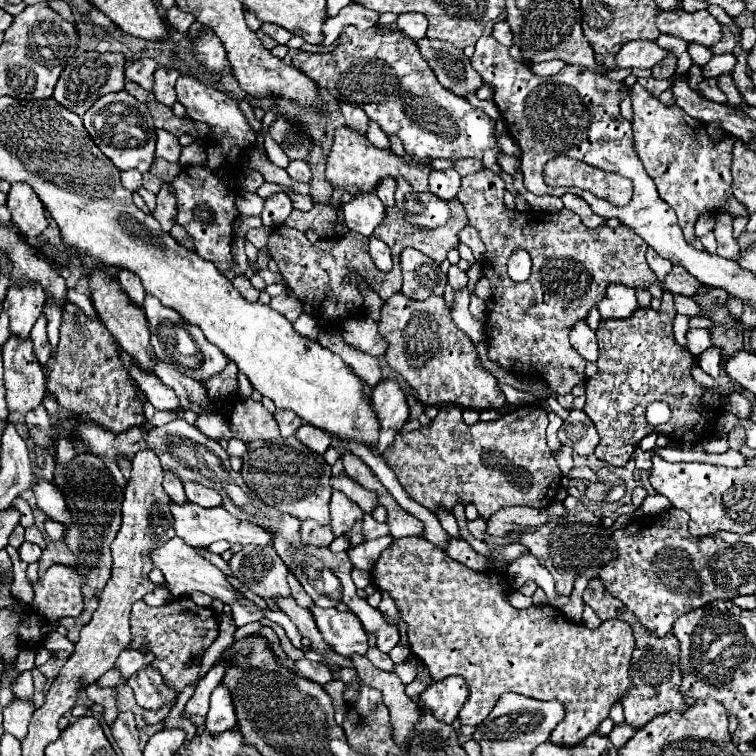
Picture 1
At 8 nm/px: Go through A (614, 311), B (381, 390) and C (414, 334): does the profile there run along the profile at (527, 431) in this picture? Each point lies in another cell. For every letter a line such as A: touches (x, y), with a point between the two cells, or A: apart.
A: apart
B: touches (391, 444)
C: touches (452, 404)

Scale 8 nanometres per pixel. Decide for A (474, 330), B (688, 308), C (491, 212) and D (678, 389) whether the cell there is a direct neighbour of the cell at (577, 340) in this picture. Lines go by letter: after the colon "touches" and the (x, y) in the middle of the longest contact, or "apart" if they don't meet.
A: apart
B: apart
C: touches (572, 345)
D: touches (598, 346)

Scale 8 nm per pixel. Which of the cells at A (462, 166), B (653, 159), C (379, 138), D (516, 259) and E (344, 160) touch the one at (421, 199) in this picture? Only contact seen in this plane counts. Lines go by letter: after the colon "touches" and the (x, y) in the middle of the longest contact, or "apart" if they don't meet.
A: apart
B: apart
C: apart
D: apart
E: touches (410, 185)

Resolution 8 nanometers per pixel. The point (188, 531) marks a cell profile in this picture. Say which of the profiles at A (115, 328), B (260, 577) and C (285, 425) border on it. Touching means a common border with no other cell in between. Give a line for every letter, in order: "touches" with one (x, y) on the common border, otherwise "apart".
A: apart
B: touches (258, 545)
C: apart

